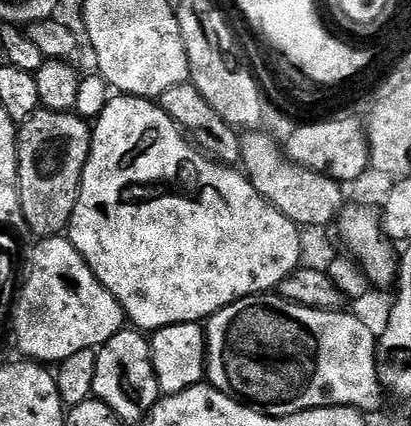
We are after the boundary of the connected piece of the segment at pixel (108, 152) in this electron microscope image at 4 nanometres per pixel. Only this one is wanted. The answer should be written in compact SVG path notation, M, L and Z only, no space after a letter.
M118 94L110 98L103 113L97 116L91 127L89 159L81 174L81 188L77 194L73 216L69 218L67 238L73 244L73 248L85 258L94 277L112 293L115 301L119 301L119 305L125 311L126 320L134 328L152 333L160 327L170 327L176 323L201 323L208 315L213 315L224 307L232 308L239 299L256 297L280 288L283 280L302 266L297 224L283 213L279 213L279 209L272 207L240 170L237 170L238 172L233 170L237 169L214 161L208 154L198 150L183 134L182 128L178 127L172 117L152 99L138 99L132 95Z

